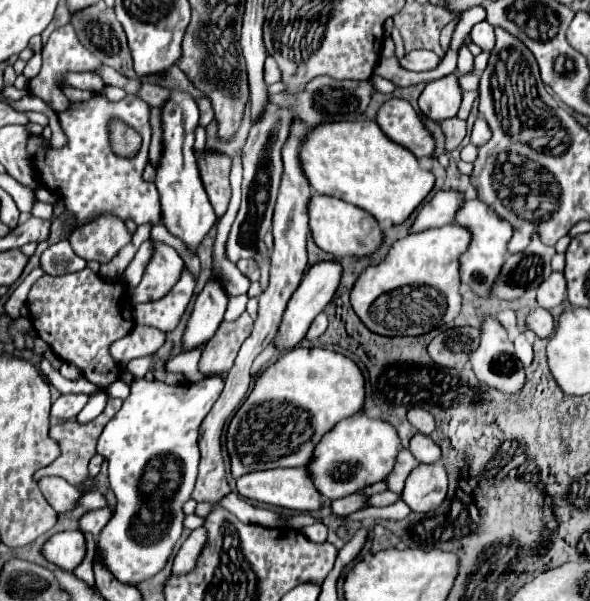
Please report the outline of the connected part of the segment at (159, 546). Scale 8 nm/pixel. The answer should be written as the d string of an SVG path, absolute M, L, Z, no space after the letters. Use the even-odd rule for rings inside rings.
M220 375L198 383L166 385L134 379L122 409L110 419L98 439L98 453L108 459L110 485L116 493L116 515L96 541L100 563L122 583L140 583L154 577L168 561L182 533L182 505L190 499L200 449L198 429L224 389Z

